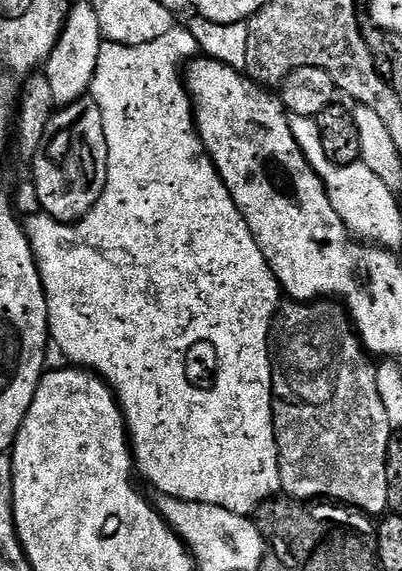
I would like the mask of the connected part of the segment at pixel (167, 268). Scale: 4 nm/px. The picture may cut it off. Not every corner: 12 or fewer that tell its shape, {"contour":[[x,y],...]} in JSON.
{"contour":[[175,25],[103,42],[108,177],[24,226],[158,490],[282,491],[284,292]]}

